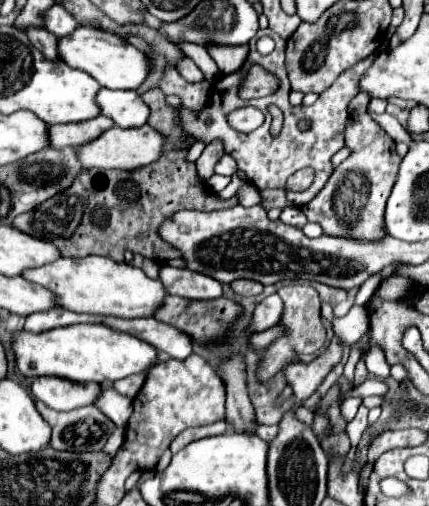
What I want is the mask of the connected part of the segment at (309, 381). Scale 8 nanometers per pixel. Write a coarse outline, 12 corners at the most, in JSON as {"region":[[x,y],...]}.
{"region":[[334,337],[328,351],[312,363],[286,369],[296,405],[302,405],[340,361],[342,343]]}

